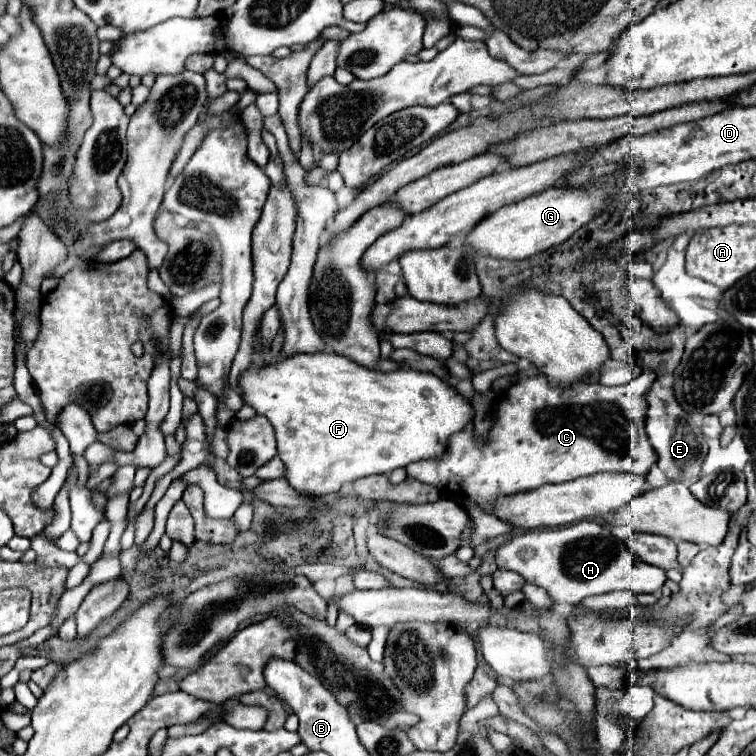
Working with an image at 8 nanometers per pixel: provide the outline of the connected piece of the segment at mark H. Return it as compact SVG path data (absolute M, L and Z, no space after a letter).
M577 522L563 528L525 532L497 550L497 566L521 574L529 584L543 586L555 602L579 604L587 596L597 596L613 590L657 592L667 580L663 568L641 562L627 544L613 538L597 522Z

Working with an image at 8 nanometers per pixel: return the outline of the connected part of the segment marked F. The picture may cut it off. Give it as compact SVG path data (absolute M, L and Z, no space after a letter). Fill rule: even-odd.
M315 352L315 354L293 354L293 356L285 356L285 358L279 358L275 364L263 364L263 366L251 366L247 368L241 376L239 376L239 390L241 390L241 398L243 398L243 404L255 408L257 414L265 416L273 430L275 430L275 436L277 436L277 448L279 448L279 458L283 460L285 464L285 480L289 482L289 486L299 492L301 496L311 496L311 498L323 498L323 496L331 496L331 494L337 494L343 484L351 484L359 478L365 478L365 476L373 476L373 474L387 474L395 468L405 468L407 464L411 462L417 462L417 460L425 460L425 458L437 458L441 456L441 450L445 450L447 446L447 438L453 434L453 432L459 432L461 428L465 428L471 418L473 418L473 408L467 404L467 400L463 396L459 396L455 392L453 386L445 384L445 380L429 374L429 372L415 372L415 370L409 370L409 368L401 368L401 370L395 370L395 372L375 372L375 370L365 370L361 368L359 364L353 364L349 362L345 356L339 356L339 354L333 354L333 352Z

